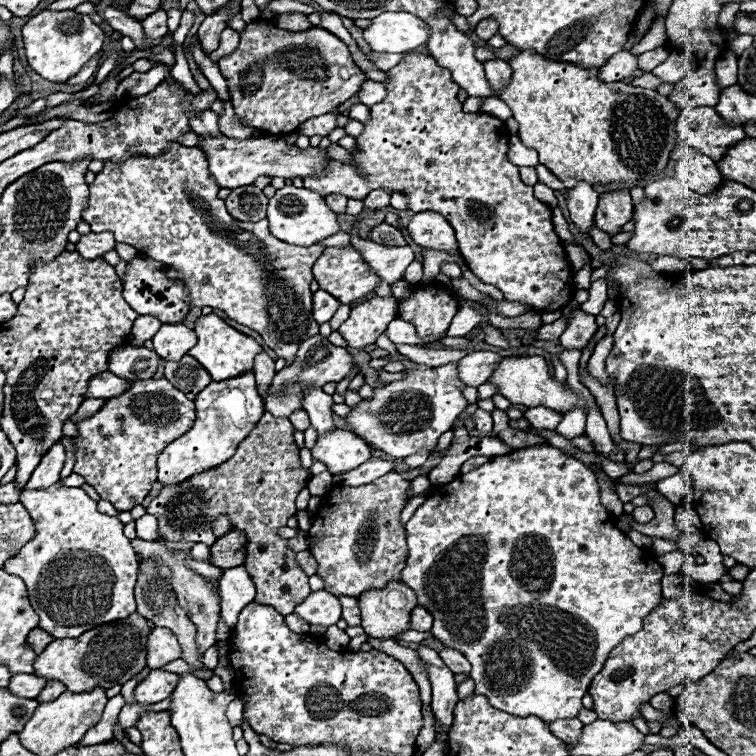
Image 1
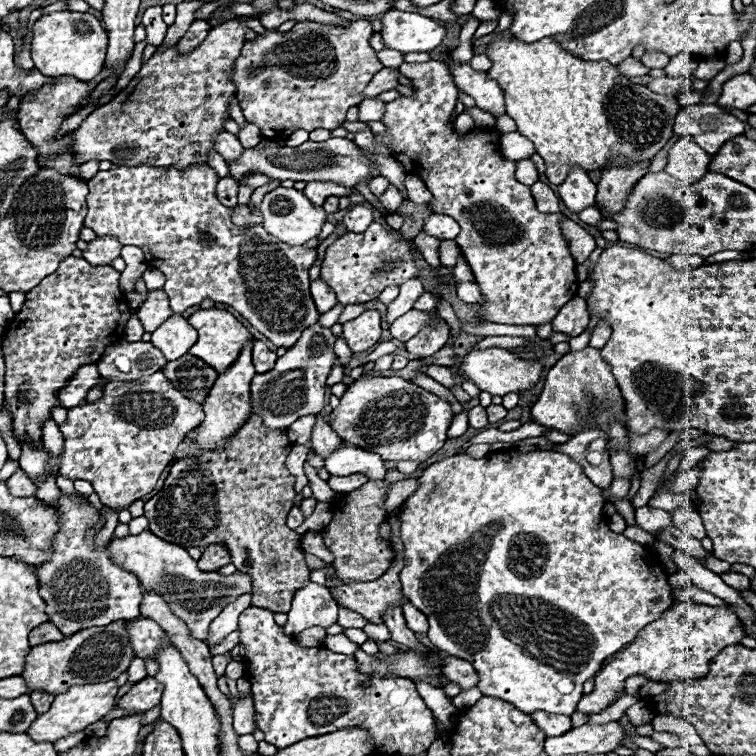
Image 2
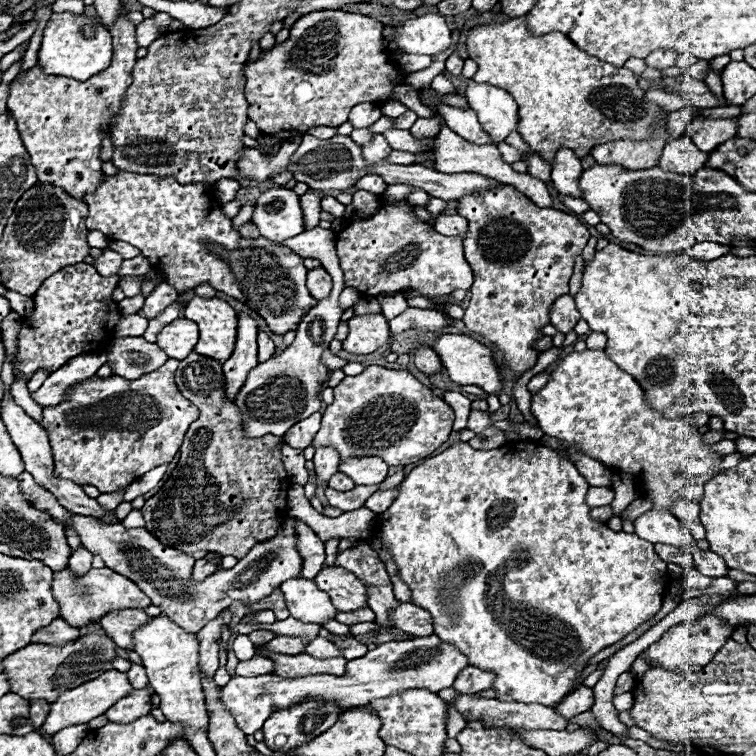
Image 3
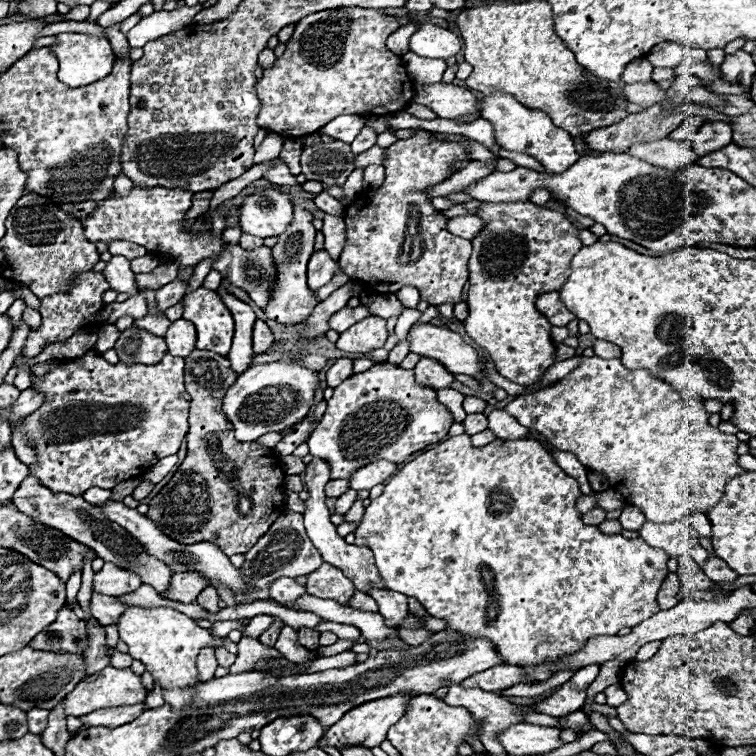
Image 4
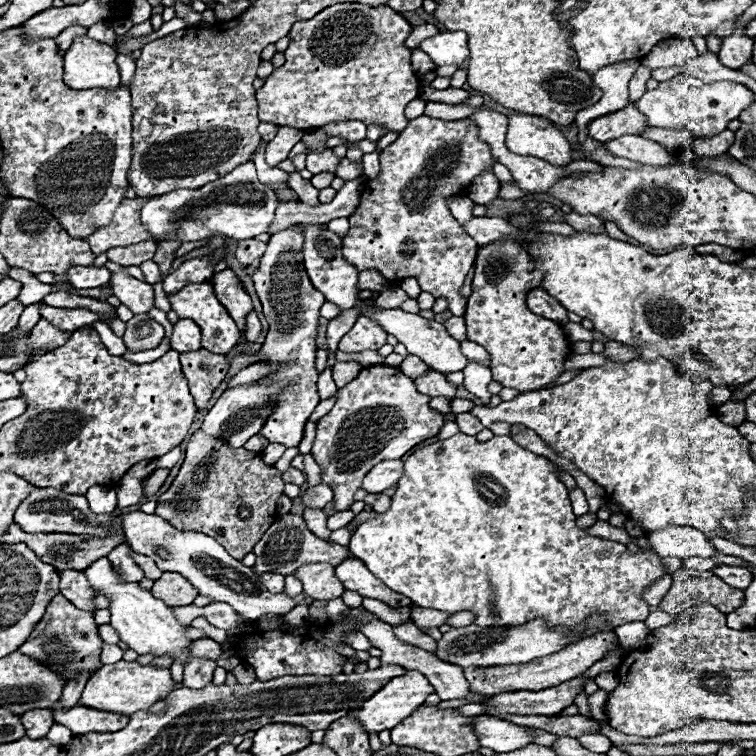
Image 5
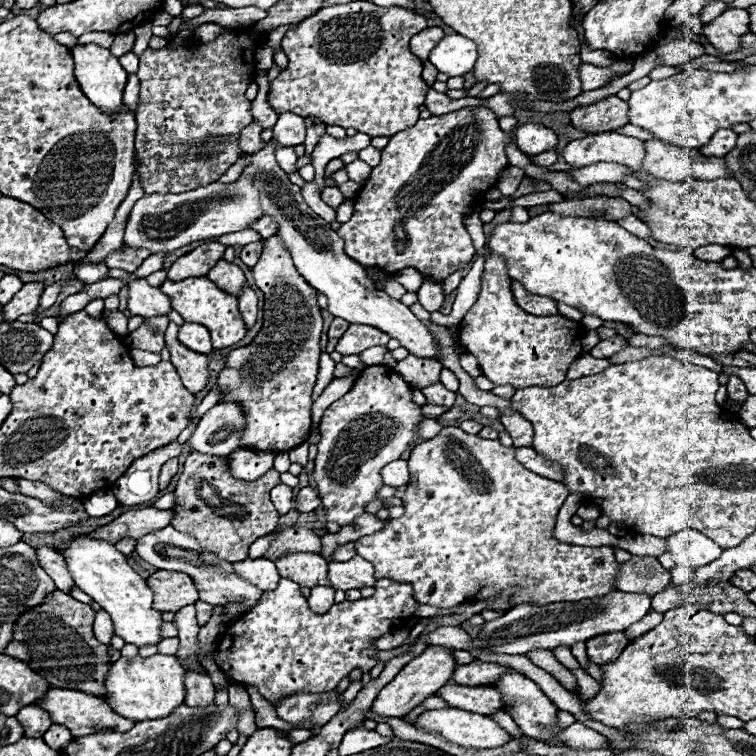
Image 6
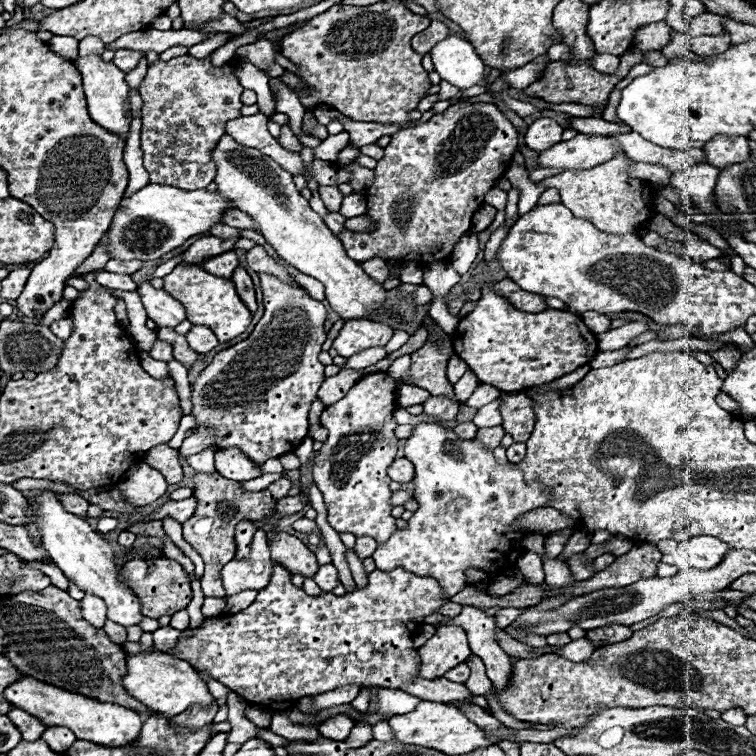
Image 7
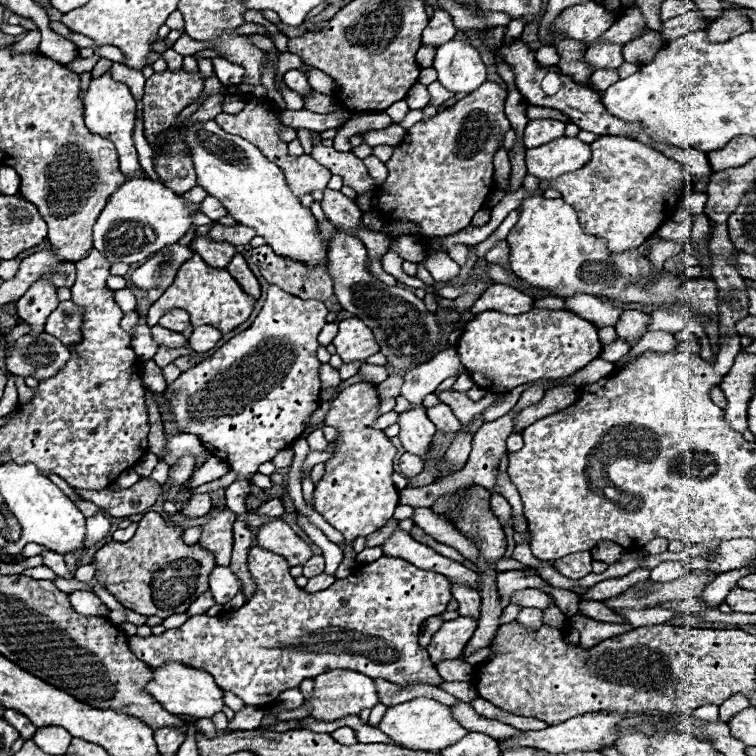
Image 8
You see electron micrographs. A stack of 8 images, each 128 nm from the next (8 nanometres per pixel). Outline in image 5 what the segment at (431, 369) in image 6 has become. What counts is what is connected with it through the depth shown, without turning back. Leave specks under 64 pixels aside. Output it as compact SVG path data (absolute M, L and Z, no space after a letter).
M410 354L410 356L404 358L404 362L400 364L400 370L402 370L408 378L416 380L416 378L420 378L420 374L428 372L428 366L424 366L424 362L420 362L420 358L412 358L412 354Z

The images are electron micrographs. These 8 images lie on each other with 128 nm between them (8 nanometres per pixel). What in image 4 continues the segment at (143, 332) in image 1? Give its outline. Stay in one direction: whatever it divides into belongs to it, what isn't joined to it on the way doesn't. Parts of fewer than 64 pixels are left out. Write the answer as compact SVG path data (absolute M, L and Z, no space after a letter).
M178 278L172 280L172 282L168 282L168 284L164 284L162 288L158 288L156 290L156 304L158 304L158 308L164 312L168 306L178 304L180 298L184 296L186 288L188 288L188 280L182 282Z

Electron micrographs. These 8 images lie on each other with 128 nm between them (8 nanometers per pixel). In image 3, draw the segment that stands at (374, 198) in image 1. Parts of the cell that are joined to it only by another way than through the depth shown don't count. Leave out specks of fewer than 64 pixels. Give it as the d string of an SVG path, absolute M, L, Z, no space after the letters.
M366 174L364 178L360 178L358 182L356 182L356 188L358 190L366 190L366 192L372 192L372 194L382 194L384 190L386 190L386 182L380 178L380 176L376 176L376 174Z

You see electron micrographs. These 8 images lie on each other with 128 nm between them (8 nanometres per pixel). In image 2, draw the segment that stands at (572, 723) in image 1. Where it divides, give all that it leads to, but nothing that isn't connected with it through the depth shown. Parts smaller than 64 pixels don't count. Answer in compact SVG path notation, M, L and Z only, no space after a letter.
M530 712L528 714L532 718L532 722L546 734L546 736L560 736L566 734L572 728L572 722L568 716L562 714L548 714L548 712Z

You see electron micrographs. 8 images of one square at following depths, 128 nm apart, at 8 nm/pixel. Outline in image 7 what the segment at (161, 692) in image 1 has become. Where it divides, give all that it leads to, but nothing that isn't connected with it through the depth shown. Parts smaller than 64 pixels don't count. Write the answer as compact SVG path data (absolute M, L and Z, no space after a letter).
M22 676L14 684L10 684L4 690L4 698L12 702L12 706L36 716L46 726L66 726L74 732L78 740L88 740L102 746L128 746L136 742L144 724L140 714L136 714L134 710L116 704L98 702L94 698L82 698L80 694L68 694L66 690L48 686L44 682L36 682L36 678L28 676Z

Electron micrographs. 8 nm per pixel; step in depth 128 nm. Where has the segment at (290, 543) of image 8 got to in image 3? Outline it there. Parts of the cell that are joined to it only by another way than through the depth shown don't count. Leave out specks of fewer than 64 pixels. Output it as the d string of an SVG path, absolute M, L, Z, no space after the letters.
M340 566L322 568L314 582L316 586L320 586L320 590L324 590L330 596L332 604L340 612L352 612L366 606L364 584L352 572Z

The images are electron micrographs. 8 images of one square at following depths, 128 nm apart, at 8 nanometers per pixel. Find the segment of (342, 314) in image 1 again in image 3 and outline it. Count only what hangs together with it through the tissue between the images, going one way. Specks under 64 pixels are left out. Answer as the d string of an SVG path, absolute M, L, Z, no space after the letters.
M362 298L354 304L356 308L356 314L376 314L376 312L382 312L382 306L378 302L378 298Z

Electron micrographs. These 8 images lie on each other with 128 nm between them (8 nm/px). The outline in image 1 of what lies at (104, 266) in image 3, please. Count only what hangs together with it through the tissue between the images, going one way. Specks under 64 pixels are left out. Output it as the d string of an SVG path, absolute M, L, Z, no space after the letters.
M90 232L90 234L84 234L80 242L76 244L78 254L86 260L96 260L114 248L116 248L116 240L112 238L112 234L92 234Z

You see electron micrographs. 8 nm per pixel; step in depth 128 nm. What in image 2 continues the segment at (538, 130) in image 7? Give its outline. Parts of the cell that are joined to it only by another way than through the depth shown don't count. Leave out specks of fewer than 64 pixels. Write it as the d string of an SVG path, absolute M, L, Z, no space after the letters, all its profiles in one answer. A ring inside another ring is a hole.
M450 62L450 72L454 78L454 84L466 94L470 94L480 110L492 114L494 118L506 116L504 92L496 80L488 80L484 72L472 70L470 64ZM574 166L566 176L566 182L558 186L558 196L572 212L578 214L588 206L594 206L596 184L588 178L588 174L580 166Z

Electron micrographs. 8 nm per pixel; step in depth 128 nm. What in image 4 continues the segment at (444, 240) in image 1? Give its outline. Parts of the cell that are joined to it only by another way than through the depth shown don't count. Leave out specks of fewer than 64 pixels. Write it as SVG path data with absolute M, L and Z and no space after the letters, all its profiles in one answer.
M474 214L468 216L456 216L452 220L448 220L448 230L460 238L476 238L476 234L480 234L480 230L484 230L484 220L480 220Z

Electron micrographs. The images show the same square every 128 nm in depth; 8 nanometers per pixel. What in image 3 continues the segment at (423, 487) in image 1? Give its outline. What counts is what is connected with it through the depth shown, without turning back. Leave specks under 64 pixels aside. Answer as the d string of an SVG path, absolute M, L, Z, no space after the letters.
M396 488L394 490L384 490L384 492L374 492L368 500L366 500L366 508L380 514L384 508L388 508L392 504L392 500L396 498Z

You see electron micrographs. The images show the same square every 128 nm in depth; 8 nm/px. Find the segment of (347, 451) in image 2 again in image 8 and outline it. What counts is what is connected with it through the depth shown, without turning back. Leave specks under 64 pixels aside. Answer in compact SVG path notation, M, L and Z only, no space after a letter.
M404 452L402 458L400 458L398 468L400 468L400 472L402 472L404 476L412 478L412 476L418 476L418 474L424 470L424 460L422 460L420 456L416 456L416 454L406 454L406 452Z

